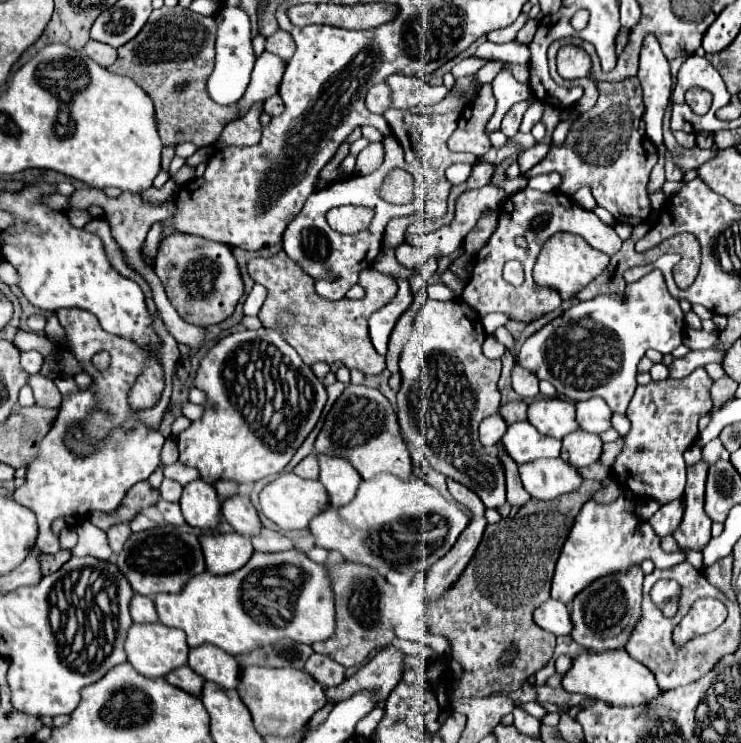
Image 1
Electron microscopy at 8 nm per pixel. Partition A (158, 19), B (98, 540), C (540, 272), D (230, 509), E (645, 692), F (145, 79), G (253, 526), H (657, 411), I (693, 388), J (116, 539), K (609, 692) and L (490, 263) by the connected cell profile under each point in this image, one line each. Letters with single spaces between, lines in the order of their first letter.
A F
B
C
D G
E K
H I
J
L

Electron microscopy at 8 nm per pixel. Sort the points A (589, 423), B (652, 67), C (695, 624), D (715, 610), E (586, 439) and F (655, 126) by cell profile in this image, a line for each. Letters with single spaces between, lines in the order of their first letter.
A
B F
C D
E

